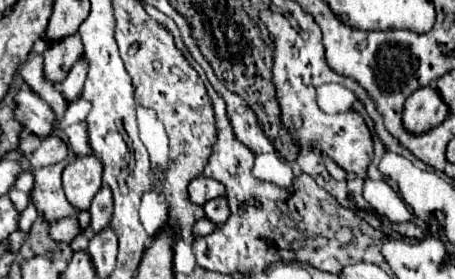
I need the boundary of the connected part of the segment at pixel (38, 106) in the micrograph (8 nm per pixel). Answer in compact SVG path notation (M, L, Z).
M22 87L16 95L16 119L40 139L46 139L54 133L56 117L48 103L44 103L30 87Z

